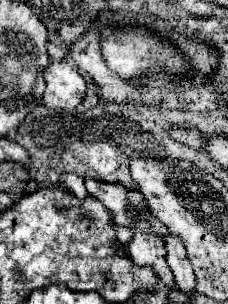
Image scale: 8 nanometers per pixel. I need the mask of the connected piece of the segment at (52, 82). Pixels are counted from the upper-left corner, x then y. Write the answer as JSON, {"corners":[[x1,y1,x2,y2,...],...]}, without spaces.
{"corners":[[51,61,47,65,47,71,45,71,45,83,47,83,47,87,45,87,45,93,43,93,43,105,51,107,51,109,67,109,67,111,71,111,85,97,87,83,79,75,79,71,73,65,69,65,67,61]]}

